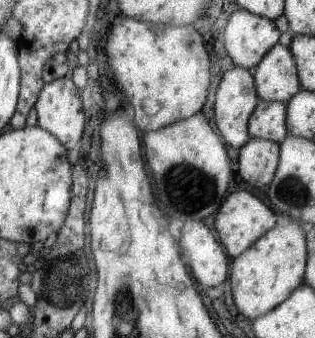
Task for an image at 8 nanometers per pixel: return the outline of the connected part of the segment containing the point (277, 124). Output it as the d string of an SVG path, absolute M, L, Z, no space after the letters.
M262 99L249 120L249 133L251 137L280 144L289 133L286 130L286 106L282 102Z

